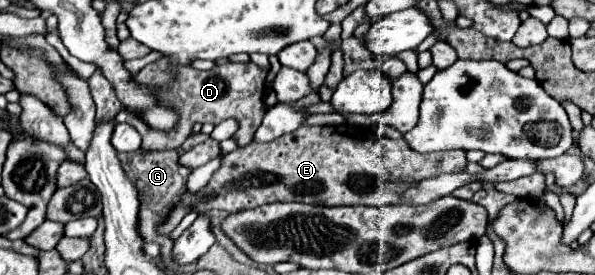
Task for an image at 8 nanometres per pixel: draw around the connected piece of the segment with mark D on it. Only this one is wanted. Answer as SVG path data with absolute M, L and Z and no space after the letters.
M160 57L158 61L146 65L140 73L136 73L134 81L159 91L160 104L178 111L178 123L174 125L174 131L158 131L154 127L148 127L148 123L140 115L130 113L126 107L120 109L114 119L116 123L132 125L142 135L144 151L178 149L188 137L188 131L194 123L218 125L226 119L238 121L238 127L244 129L236 131L232 139L238 147L246 147L252 141L252 135L260 127L264 117L264 99L256 99L256 93L264 95L264 77L266 73L254 63L224 63L216 65L212 71L198 71L194 67L172 67L166 57Z

